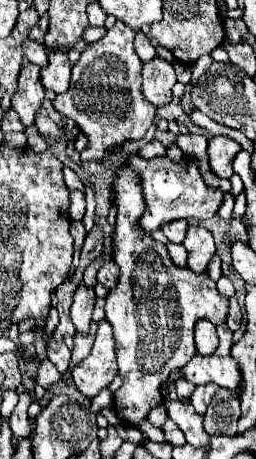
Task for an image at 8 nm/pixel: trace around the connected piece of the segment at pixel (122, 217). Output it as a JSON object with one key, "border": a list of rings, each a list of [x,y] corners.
{"border":[[[120,167],[114,173],[112,189],[118,207],[112,259],[120,267],[120,279],[106,297],[106,319],[114,327],[118,369],[124,379],[124,385],[114,393],[114,409],[120,421],[136,425],[148,417],[150,409],[164,401],[162,385],[168,381],[170,371],[184,367],[184,363],[196,355],[196,321],[208,319],[214,325],[224,323],[228,301],[218,295],[216,283],[208,273],[198,275],[188,267],[176,267],[166,247],[154,241],[146,231],[140,231],[138,221],[144,213],[144,195],[136,171]]]}

